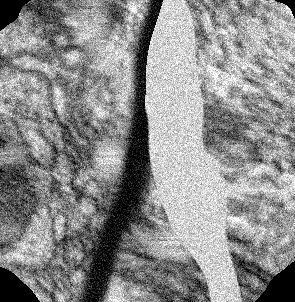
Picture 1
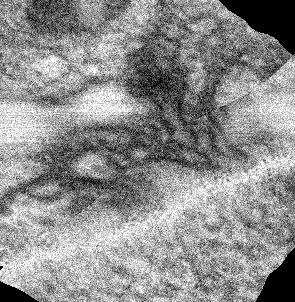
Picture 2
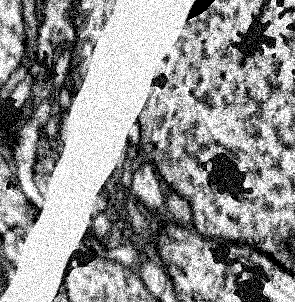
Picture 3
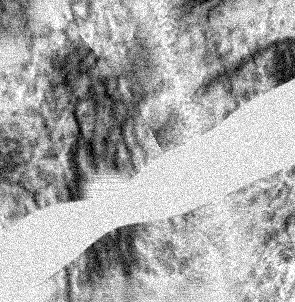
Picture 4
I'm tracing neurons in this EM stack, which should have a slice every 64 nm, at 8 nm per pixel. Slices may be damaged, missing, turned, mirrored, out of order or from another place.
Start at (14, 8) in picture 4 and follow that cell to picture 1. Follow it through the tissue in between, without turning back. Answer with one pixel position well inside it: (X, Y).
(71, 195)

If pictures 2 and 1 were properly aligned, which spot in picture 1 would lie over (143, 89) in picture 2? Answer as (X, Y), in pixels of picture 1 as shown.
(93, 230)

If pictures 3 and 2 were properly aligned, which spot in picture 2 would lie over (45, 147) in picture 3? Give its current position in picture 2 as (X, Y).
(137, 127)

